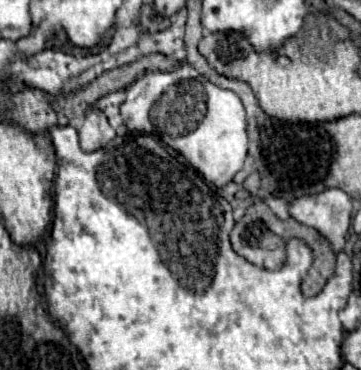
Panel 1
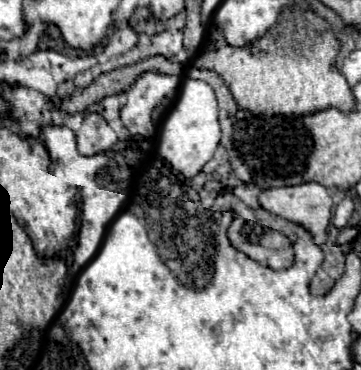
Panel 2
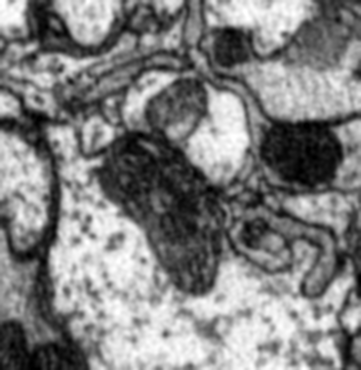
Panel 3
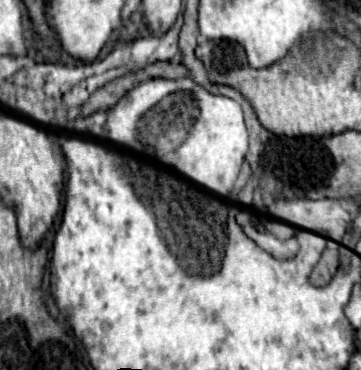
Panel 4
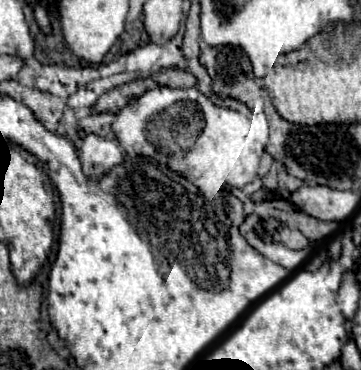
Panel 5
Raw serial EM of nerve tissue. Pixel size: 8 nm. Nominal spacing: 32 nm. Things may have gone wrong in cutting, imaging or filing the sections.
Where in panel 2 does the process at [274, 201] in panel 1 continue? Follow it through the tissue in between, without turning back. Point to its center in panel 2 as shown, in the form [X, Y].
[245, 194]

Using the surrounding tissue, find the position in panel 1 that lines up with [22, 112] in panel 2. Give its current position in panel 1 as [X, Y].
[28, 112]

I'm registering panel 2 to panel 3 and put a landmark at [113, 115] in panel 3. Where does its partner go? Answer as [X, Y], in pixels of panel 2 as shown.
[113, 118]

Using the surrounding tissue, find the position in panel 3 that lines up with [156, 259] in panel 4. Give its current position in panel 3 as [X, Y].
[150, 270]

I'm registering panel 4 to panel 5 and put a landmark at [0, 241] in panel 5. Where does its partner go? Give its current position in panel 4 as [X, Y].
[8, 209]

